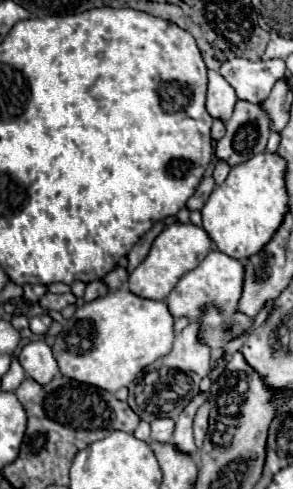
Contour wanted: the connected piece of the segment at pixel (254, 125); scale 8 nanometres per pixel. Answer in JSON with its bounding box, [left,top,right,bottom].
[216,101,270,167]

